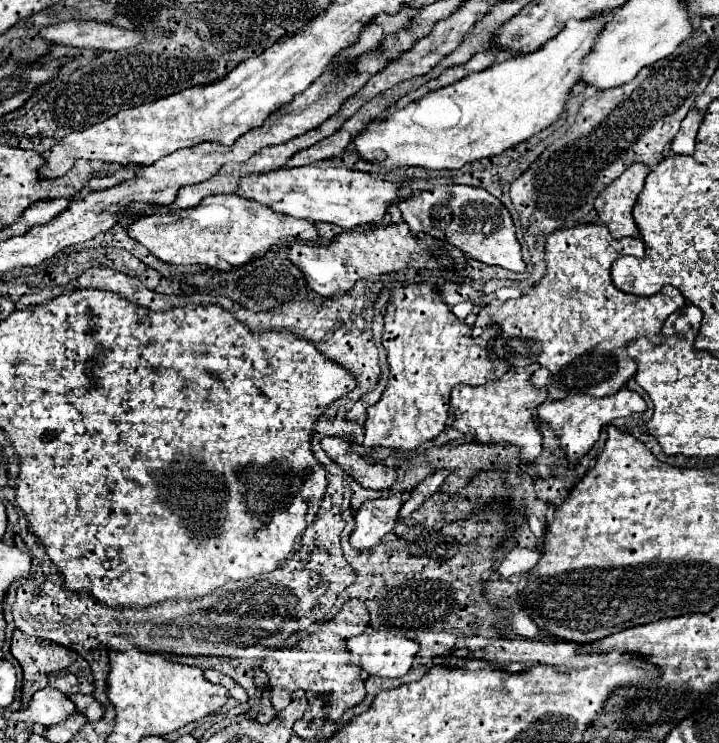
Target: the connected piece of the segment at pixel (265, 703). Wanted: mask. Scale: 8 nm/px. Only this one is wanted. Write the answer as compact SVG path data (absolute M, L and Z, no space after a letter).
M264 690L264 692L262 692L262 700L260 700L260 712L258 712L256 720L258 720L258 722L270 722L270 720L274 720L274 718L276 718L276 710L274 710L272 704L270 704L268 690Z

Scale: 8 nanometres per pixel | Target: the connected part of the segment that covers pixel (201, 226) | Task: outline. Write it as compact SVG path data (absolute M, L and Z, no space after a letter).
M236 194L208 196L204 202L200 202L200 206L188 210L158 210L150 216L140 216L128 224L126 232L130 238L146 246L152 256L166 264L206 264L216 270L232 270L244 266L252 258L266 254L268 248L278 240L318 240L318 230L312 222L284 216L272 208L258 206L258 202L240 198Z

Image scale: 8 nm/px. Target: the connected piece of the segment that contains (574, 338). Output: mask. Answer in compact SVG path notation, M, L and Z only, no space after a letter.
M586 224L572 228L558 228L546 238L546 274L518 300L494 300L484 310L490 314L492 322L500 326L500 334L494 340L494 352L506 358L512 366L528 366L538 362L542 368L534 374L534 384L548 388L552 400L566 398L570 392L590 394L594 398L616 394L626 386L626 382L636 374L636 362L626 354L626 346L640 336L658 336L664 320L686 306L684 296L674 286L664 286L662 292L654 296L632 296L620 292L610 278L610 266L616 258L624 254L644 254L644 244L640 238L612 238L604 224Z

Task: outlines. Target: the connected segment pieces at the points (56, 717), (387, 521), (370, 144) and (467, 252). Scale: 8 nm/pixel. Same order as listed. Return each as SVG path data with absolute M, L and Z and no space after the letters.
M38 690L32 696L32 702L26 708L20 708L18 712L10 712L8 718L20 720L20 722L30 722L30 724L42 724L54 726L58 722L64 722L64 718L72 716L76 712L76 706L62 694L60 690Z
M396 492L388 498L366 500L356 514L356 528L350 536L350 544L358 550L374 548L384 534L388 534L398 522L402 506L402 494Z
M604 14L588 20L570 20L542 50L512 56L482 72L474 72L368 124L354 138L356 154L366 162L378 162L384 170L402 166L458 170L468 162L502 154L528 140L562 114L570 88L580 82L580 62L592 50L592 42L596 42L596 34L604 28L604 20Z
M460 184L436 186L432 190L412 194L408 200L402 200L398 208L412 232L428 232L434 238L446 240L462 250L466 258L478 260L486 266L500 266L512 272L526 270L510 212L496 196L492 196L484 188Z

